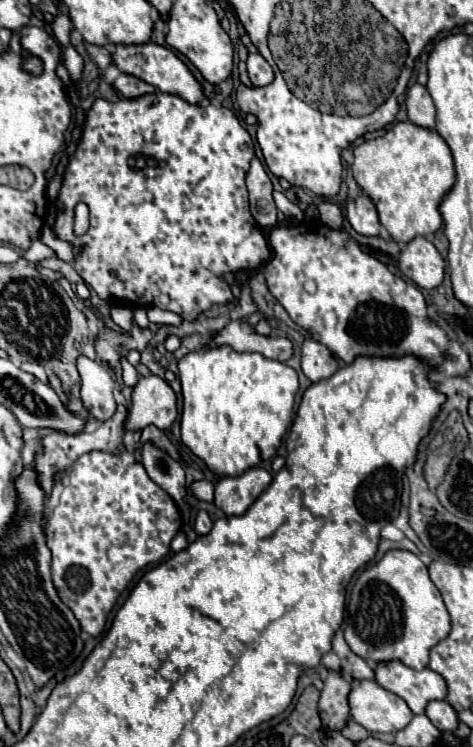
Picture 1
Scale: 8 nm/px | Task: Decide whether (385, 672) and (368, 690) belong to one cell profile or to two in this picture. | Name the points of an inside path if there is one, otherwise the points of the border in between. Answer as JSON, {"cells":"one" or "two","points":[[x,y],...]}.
{"cells":"two","points":[[375,680],[378,685],[387,689],[390,693],[395,693],[398,697],[404,699],[408,707],[415,714]]}

